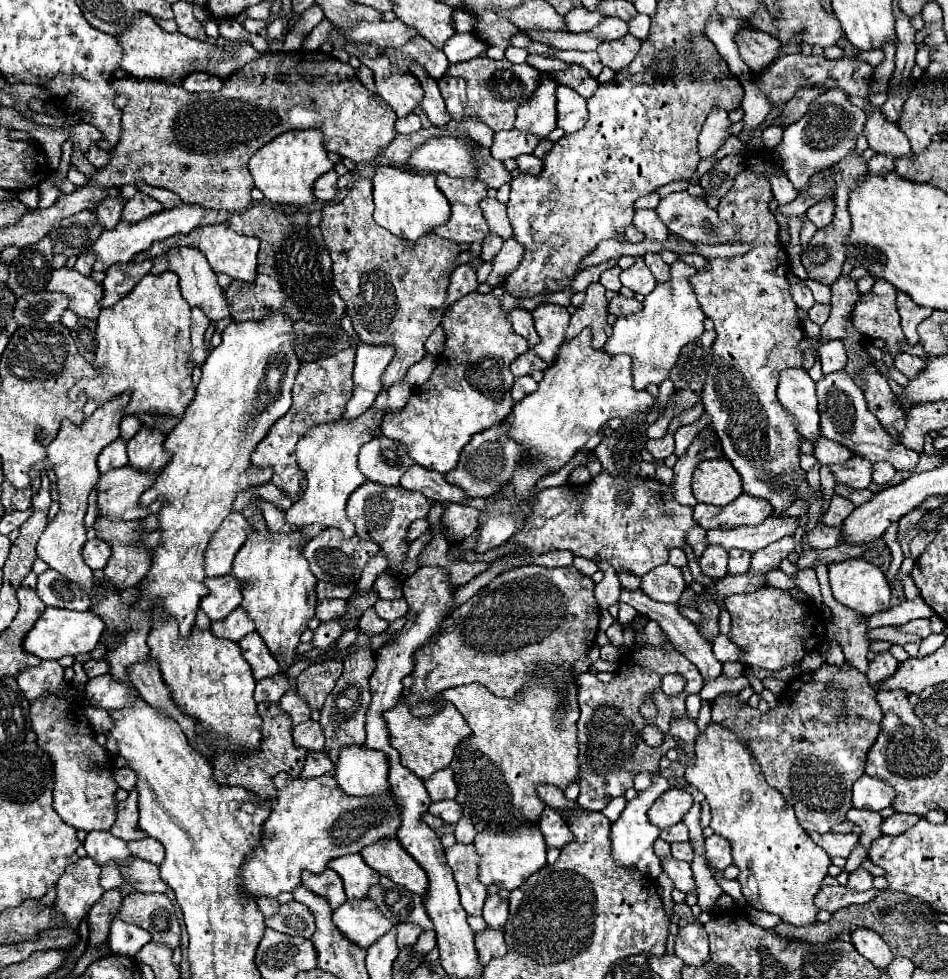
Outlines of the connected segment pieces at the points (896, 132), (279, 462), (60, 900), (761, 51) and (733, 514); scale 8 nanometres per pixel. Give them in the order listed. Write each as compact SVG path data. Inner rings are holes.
M870 108L870 112L866 112L866 116L868 116L868 120L866 120L864 136L876 154L892 154L894 158L914 156L910 150L908 138L900 132L900 128L896 124L886 122L886 118L882 116L882 112L878 108Z
M342 350L334 356L320 358L314 362L302 362L294 388L292 388L292 406L286 416L282 416L268 432L268 436L258 444L252 454L252 464L258 468L272 466L274 468L274 484L286 494L296 498L300 490L300 480L304 472L296 462L296 442L316 424L338 420L346 408L346 402L352 398L352 368L354 368L354 350Z
M90 856L70 864L56 884L56 908L66 916L66 928L78 928L102 894L100 866Z
M740 28L734 38L740 58L750 70L760 72L766 68L774 58L778 58L778 40L774 40L770 34L760 32L756 28Z
M740 494L734 502L726 506L696 504L694 520L704 528L738 528L738 526L756 526L770 516L770 504L754 496Z

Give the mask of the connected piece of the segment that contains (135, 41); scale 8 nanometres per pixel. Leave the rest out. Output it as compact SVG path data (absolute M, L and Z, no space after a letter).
M136 12L132 16L130 28L124 30L122 34L118 34L116 38L118 38L118 44L122 46L120 68L128 76L134 76L138 80L154 78L154 80L162 80L166 84L180 84L182 78L192 72L190 60L194 60L194 58L198 58L200 62L204 62L210 74L214 74L214 76L218 76L218 78L224 80L232 72L236 72L238 68L242 68L244 64L252 62L254 56L258 56L258 52L250 44L232 44L230 50L228 50L232 54L232 58L226 58L226 54L222 52L220 46L214 46L214 44L208 44L208 42L200 42L200 40L194 40L194 38L188 38L188 36L184 36L180 32L176 32L176 34L164 32L156 24L156 20L152 16L148 16L146 12Z

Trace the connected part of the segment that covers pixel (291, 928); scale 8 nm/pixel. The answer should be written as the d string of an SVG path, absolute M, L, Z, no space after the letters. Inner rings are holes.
M296 900L280 904L278 912L274 916L268 916L264 922L268 928L290 934L290 936L310 938L314 934L314 916L304 904Z

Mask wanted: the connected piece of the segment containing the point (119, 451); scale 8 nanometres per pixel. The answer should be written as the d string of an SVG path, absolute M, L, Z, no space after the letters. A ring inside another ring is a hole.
M116 438L112 444L108 444L100 456L98 456L98 470L104 474L112 468L122 468L128 464L128 456L126 456L126 440Z

